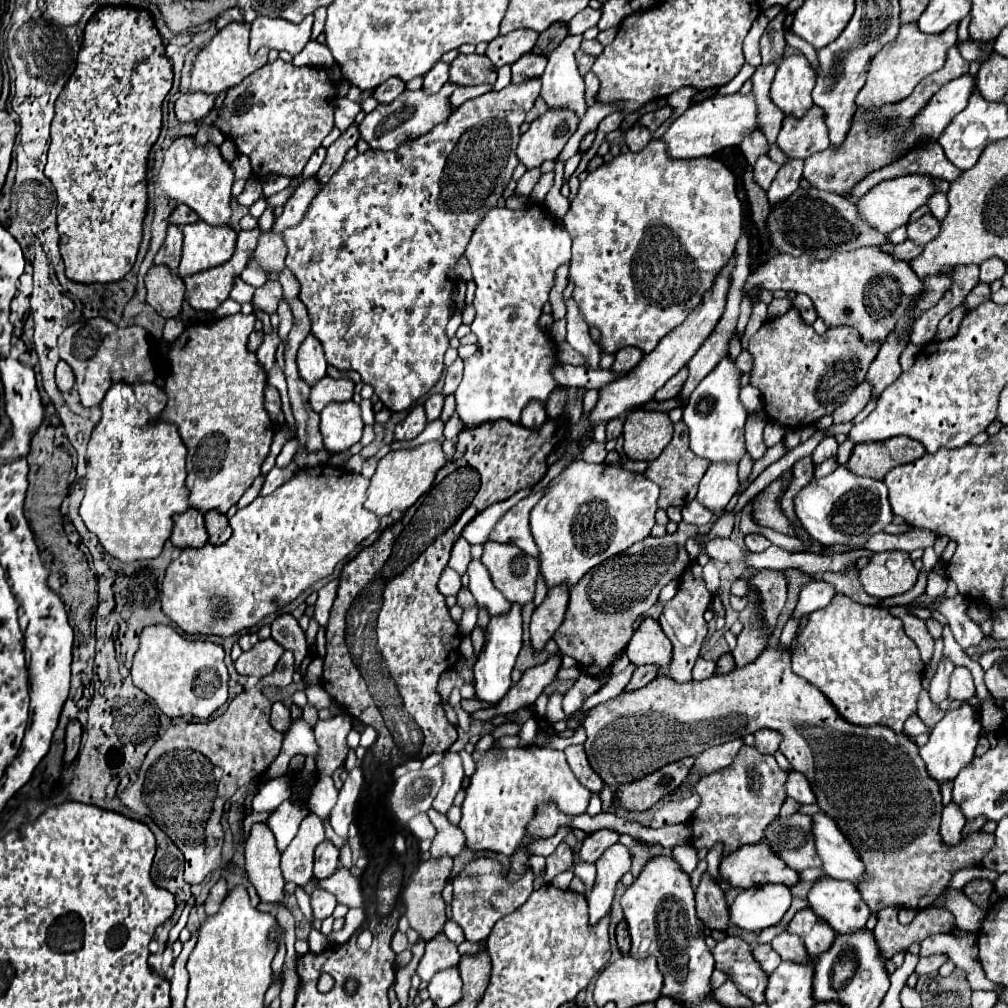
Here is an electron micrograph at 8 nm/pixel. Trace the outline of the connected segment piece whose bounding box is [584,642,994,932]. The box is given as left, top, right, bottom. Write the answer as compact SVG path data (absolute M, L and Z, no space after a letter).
M770 644L770 648L766 648L758 660L754 660L752 664L744 666L744 668L736 668L728 674L716 674L708 680L702 680L702 682L686 682L686 684L678 684L674 682L672 678L668 676L658 676L656 680L652 680L648 686L636 690L636 692L622 692L618 698L612 698L604 704L598 704L594 710L588 712L586 720L584 720L584 730L586 730L586 742L584 742L584 750L586 750L586 756L588 756L588 762L592 766L592 770L610 786L610 788L616 788L620 784L628 784L628 782L634 782L634 780L640 780L656 770L660 770L662 766L666 764L672 764L676 760L682 760L686 756L698 756L702 754L706 748L710 746L716 746L716 744L722 744L722 742L730 742L734 738L740 738L740 736L746 736L746 734L754 734L756 730L760 728L770 728L770 730L778 730L782 732L784 740L780 742L780 752L788 758L788 762L792 764L792 770L804 774L818 798L818 806L824 810L824 814L828 814L830 818L836 820L838 828L842 828L842 832L848 836L848 840L852 842L852 846L856 848L856 852L860 854L860 858L864 860L866 864L866 872L868 872L868 880L860 886L860 894L864 898L864 902L868 904L868 908L872 912L878 912L882 908L888 908L888 906L900 906L900 908L914 908L914 910L922 910L922 908L928 908L934 904L934 900L942 894L946 894L946 902L944 902L944 908L948 908L954 918L956 918L956 926L958 930L964 930L964 932L978 932L978 928L982 926L982 920L986 916L984 910L980 910L978 906L974 906L962 890L948 890L948 884L952 880L952 874L960 868L980 868L982 866L982 858L984 854L994 846L994 834L982 834L982 832L974 832L970 834L966 840L962 840L958 846L946 846L942 844L942 838L940 838L940 814L942 814L942 796L940 796L940 786L936 780L932 780L926 772L926 766L918 754L918 746L904 734L896 734L894 730L886 728L886 726L870 726L870 728L864 728L864 726L854 726L854 724L848 724L846 720L842 720L842 716L838 716L836 708L828 704L826 696L814 688L808 680L802 680L800 676L796 676L792 670L790 670L790 652L782 648L782 644Z

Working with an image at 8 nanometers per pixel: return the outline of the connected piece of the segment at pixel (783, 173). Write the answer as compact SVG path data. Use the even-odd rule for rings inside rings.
M788 160L780 170L776 180L772 182L768 190L768 200L772 206L788 200L798 188L800 188L800 178L802 178L802 160Z

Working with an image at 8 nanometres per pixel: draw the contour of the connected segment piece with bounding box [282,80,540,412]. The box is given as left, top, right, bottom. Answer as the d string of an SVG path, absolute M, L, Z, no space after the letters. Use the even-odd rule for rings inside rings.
M526 80L518 86L510 84L498 92L490 90L478 98L468 100L460 108L456 108L450 114L450 120L446 120L446 124L434 126L430 134L420 136L418 140L408 140L406 144L402 144L402 148L396 148L394 152L382 152L382 150L370 148L364 154L358 154L352 162L344 162L338 168L338 172L330 178L330 182L314 196L302 222L282 232L286 248L288 248L286 266L292 270L292 274L298 278L302 286L298 298L304 302L308 310L308 316L312 322L312 336L316 336L322 342L326 362L338 370L356 370L362 376L362 382L370 384L374 388L374 394L392 412L412 408L442 376L444 352L448 348L446 324L454 312L454 298L452 298L452 290L456 288L454 266L464 254L466 244L470 242L470 236L474 234L474 228L478 226L478 220L482 220L482 216L486 216L486 212L490 212L490 208L498 204L498 200L504 194L504 188L512 180L512 172L518 166L516 146L520 140L520 126L524 124L526 112L534 106L534 100L538 98L538 94L540 94L540 80Z

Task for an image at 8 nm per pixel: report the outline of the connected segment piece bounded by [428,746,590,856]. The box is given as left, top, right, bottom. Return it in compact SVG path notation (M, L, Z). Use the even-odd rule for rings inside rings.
M494 746L486 752L486 758L478 764L474 776L470 778L470 786L466 788L466 800L462 804L462 820L458 824L460 828L450 824L444 814L428 810L430 822L436 828L430 854L456 856L464 846L472 852L490 850L510 856L526 836L526 826L534 818L536 806L544 800L554 800L558 808L568 816L584 814L588 808L590 790L576 780L566 762L564 752L540 746L528 746L528 748L510 748L498 754Z

